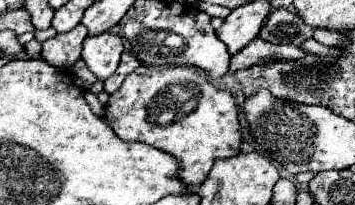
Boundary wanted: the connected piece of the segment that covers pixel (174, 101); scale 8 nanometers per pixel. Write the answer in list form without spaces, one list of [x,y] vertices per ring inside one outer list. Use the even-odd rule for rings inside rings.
[[[141,64],[107,102],[107,124],[125,142],[145,142],[173,154],[179,162],[179,180],[199,186],[213,162],[239,152],[241,124],[235,98],[215,88],[203,70],[193,66],[147,66]]]

